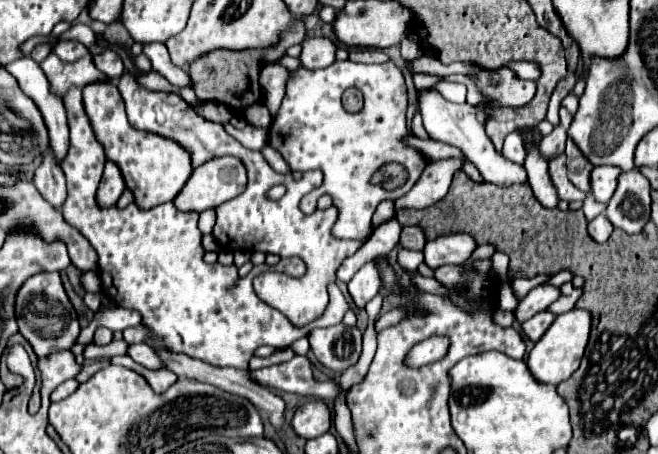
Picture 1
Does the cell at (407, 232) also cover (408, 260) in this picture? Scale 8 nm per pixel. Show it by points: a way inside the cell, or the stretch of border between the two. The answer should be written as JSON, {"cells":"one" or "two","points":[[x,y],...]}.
{"cells":"two","points":[[400,246],[404,247],[404,249],[423,252]]}

